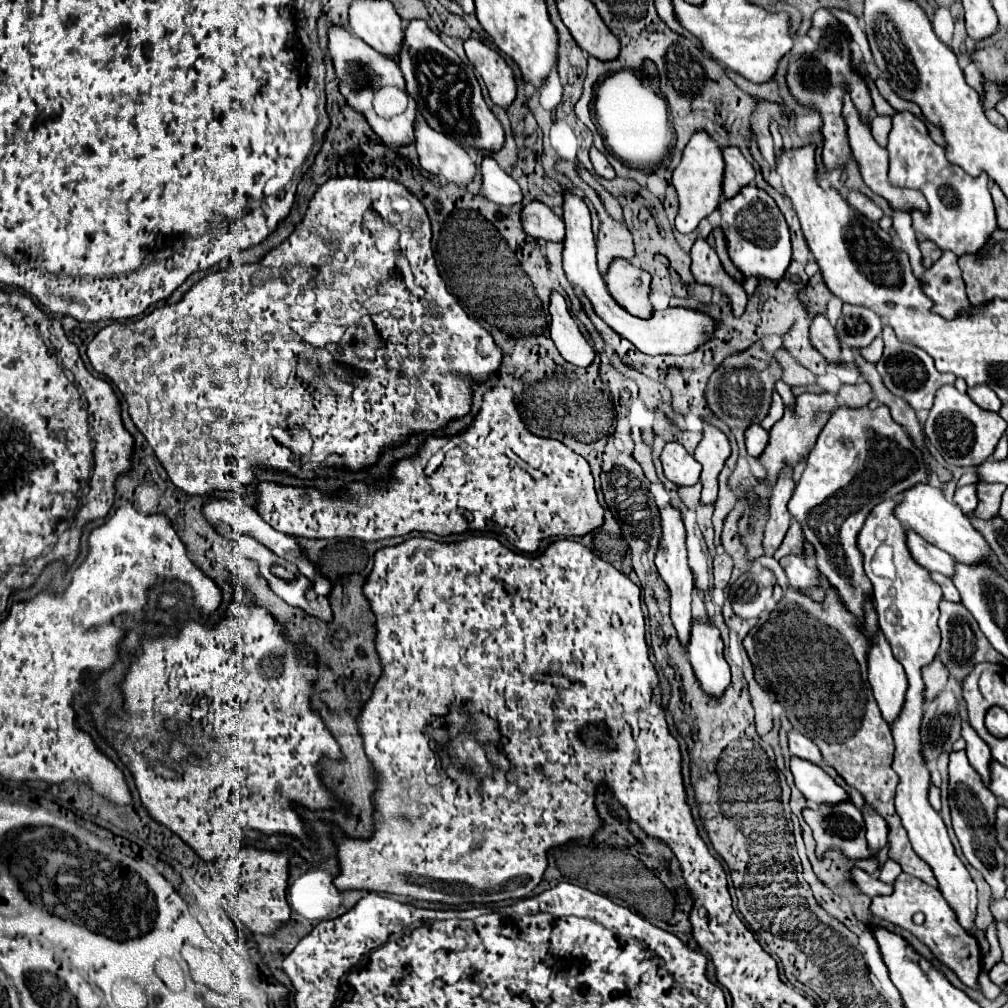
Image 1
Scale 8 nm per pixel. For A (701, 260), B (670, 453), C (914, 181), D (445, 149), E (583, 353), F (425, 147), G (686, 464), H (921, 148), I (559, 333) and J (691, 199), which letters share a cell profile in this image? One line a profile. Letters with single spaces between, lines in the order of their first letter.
A
B G
C H
D F
E I
J

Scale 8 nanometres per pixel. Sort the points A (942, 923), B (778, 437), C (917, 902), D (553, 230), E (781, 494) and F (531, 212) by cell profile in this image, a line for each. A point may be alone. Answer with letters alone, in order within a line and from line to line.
A C
B
D F
E

